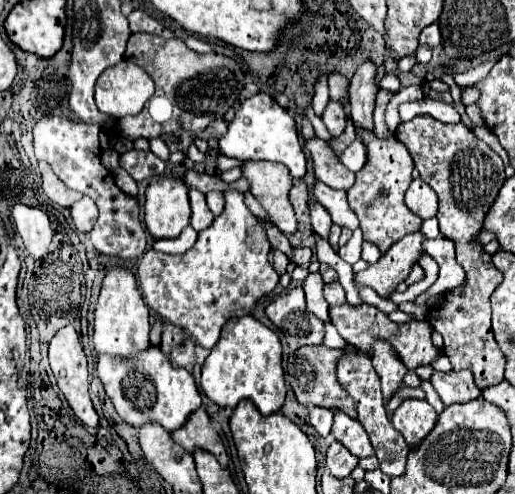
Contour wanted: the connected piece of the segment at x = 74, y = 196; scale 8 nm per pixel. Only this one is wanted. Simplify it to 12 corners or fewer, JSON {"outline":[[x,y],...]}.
{"outline":[[40,163],[42,189],[54,205],[72,207],[82,193],[54,175]]}

